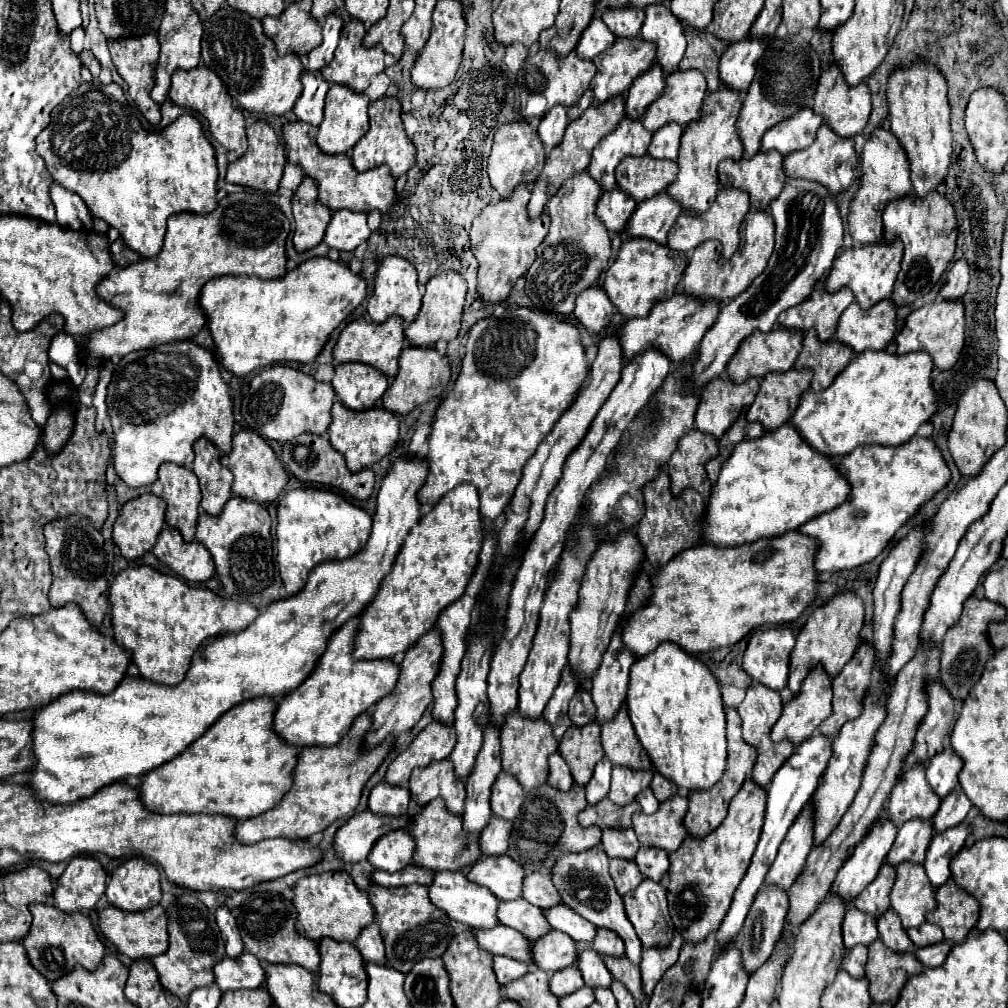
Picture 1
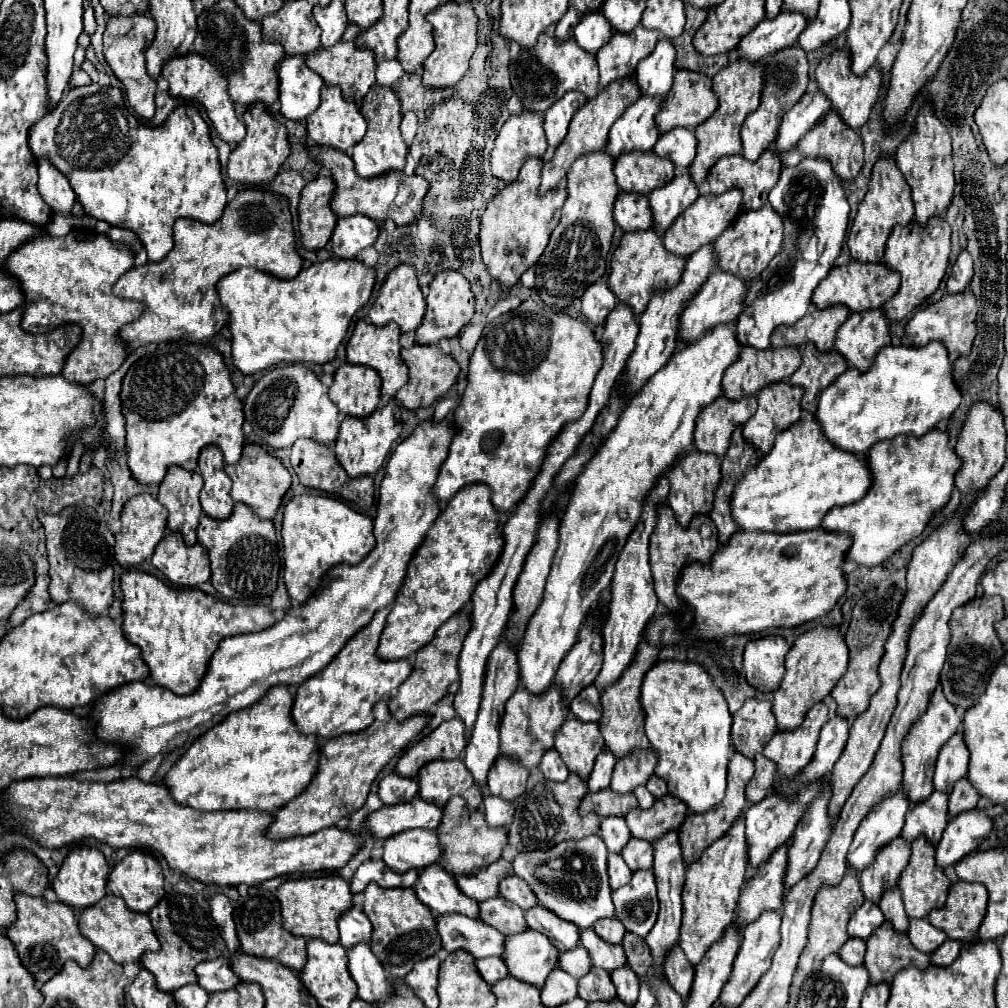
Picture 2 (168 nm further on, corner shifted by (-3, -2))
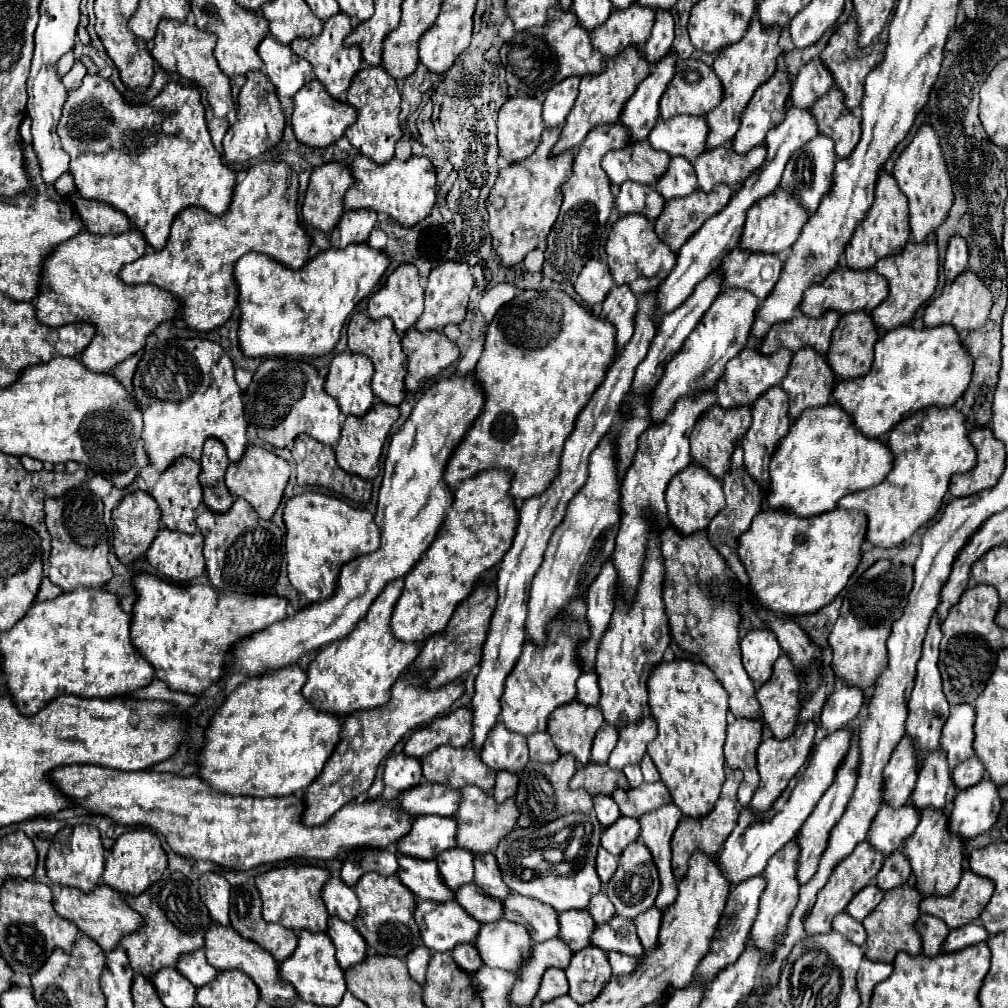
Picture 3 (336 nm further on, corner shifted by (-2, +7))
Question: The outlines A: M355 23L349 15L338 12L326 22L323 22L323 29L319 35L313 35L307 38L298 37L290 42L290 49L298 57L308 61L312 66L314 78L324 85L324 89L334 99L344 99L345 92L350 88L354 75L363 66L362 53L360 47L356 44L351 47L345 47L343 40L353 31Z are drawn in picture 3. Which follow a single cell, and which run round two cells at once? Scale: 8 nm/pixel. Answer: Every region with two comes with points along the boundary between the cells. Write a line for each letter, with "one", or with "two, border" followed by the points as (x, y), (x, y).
A: one

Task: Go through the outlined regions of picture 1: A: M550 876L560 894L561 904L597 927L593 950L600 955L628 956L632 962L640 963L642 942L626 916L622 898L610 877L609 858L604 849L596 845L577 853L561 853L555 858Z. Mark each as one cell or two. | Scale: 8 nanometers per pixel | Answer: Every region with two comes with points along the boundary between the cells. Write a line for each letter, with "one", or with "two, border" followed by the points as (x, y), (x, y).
A: two, border (597, 928), (607, 927), (612, 929), (622, 940), (625, 955)

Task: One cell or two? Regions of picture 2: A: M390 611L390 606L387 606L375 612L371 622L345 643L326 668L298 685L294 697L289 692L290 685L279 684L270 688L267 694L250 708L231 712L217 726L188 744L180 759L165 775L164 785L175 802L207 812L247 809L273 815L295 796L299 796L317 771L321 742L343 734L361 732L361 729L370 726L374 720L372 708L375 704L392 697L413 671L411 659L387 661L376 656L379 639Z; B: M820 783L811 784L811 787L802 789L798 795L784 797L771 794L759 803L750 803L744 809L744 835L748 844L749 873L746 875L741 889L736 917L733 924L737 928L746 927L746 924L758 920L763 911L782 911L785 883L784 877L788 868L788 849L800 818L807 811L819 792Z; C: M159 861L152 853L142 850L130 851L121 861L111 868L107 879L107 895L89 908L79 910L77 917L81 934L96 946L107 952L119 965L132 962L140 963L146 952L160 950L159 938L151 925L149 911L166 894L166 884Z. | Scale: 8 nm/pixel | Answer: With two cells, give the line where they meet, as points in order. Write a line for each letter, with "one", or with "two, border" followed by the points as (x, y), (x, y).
A: two, border (294, 697), (290, 714), (295, 727), (303, 733), (316, 736), (321, 741)
B: two, border (789, 841), (787, 840), (782, 844), (759, 866), (749, 868)
C: two, border (108, 893), (116, 895), (131, 909), (147, 913)

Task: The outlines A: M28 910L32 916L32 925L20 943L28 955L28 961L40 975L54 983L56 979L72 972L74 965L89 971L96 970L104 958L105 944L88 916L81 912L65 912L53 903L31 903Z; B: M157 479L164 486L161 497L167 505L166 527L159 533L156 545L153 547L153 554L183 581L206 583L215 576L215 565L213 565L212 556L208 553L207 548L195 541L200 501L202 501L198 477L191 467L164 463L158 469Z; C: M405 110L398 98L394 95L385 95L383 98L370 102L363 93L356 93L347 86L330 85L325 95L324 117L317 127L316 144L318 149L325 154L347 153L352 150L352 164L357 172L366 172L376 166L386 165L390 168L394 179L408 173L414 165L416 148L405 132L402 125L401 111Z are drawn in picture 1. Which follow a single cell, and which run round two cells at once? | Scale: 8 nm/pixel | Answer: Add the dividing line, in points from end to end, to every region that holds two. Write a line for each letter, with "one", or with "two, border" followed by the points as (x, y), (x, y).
A: one
B: two, border (166, 526), (174, 527), (185, 541), (194, 541)
C: two, border (370, 102), (367, 105), (367, 132), (353, 147)

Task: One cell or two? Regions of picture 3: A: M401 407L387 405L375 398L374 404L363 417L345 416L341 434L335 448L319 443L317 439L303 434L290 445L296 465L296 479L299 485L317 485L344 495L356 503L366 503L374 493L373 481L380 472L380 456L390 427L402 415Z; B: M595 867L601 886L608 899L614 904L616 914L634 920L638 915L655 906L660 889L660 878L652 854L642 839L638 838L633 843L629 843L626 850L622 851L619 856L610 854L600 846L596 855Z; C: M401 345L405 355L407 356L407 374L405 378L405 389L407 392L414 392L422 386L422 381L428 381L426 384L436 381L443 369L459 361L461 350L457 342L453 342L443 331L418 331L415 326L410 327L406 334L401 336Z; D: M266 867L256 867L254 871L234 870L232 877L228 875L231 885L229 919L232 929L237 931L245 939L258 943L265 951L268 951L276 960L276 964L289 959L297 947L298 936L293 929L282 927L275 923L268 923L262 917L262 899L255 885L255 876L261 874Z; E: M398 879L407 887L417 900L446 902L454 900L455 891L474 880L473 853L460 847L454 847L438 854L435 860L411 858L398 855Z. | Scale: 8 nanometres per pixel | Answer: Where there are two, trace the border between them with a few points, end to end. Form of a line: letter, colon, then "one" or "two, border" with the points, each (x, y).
A: two, border (335, 448), (335, 461), (341, 468), (372, 481)
B: two, border (618, 856), (617, 866), (603, 888)
C: one
D: one
E: two, border (435, 860), (437, 872), (441, 880), (454, 892)

